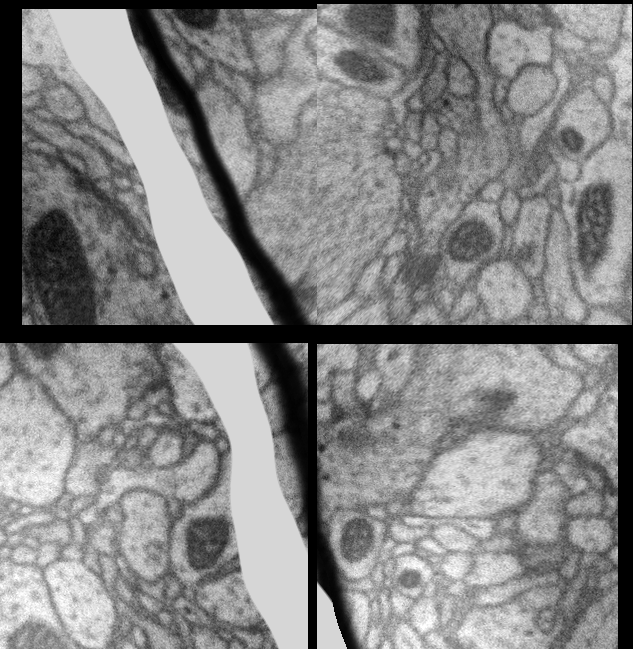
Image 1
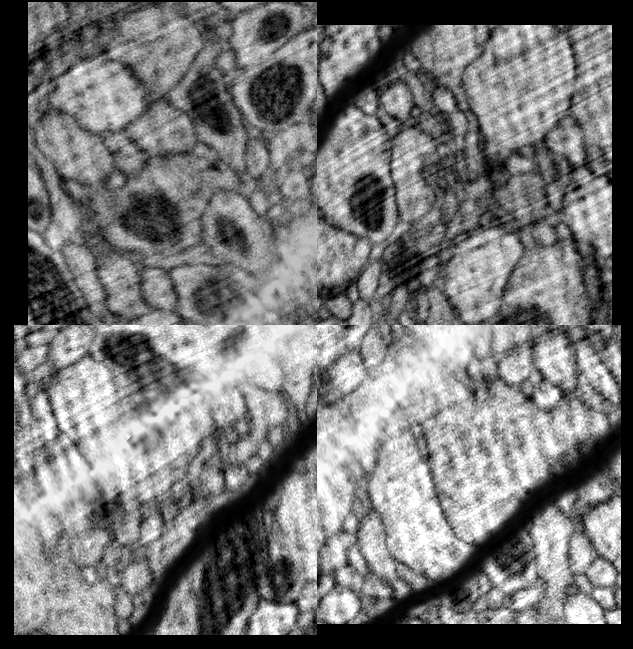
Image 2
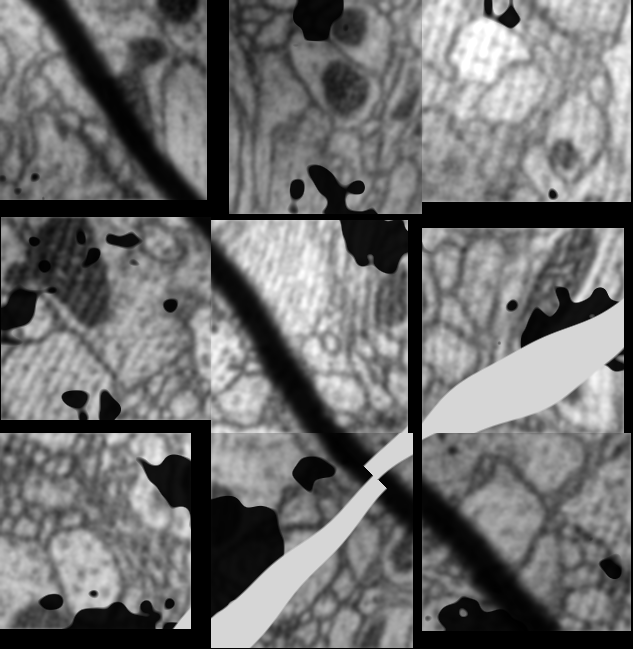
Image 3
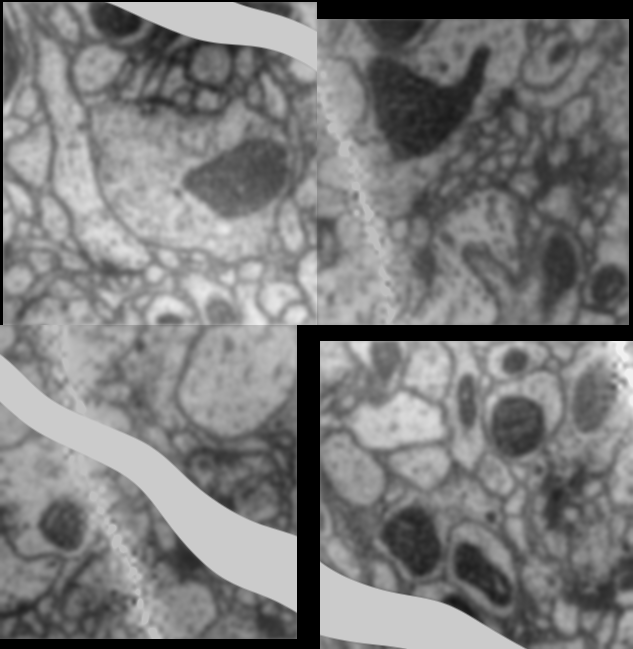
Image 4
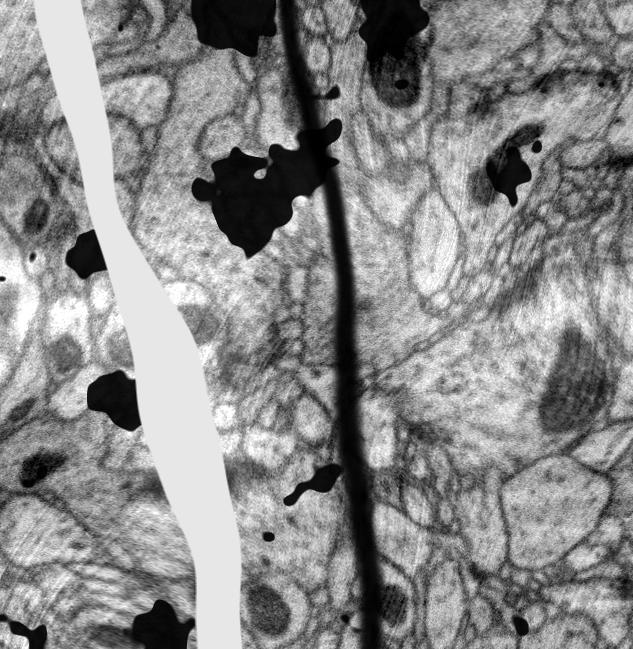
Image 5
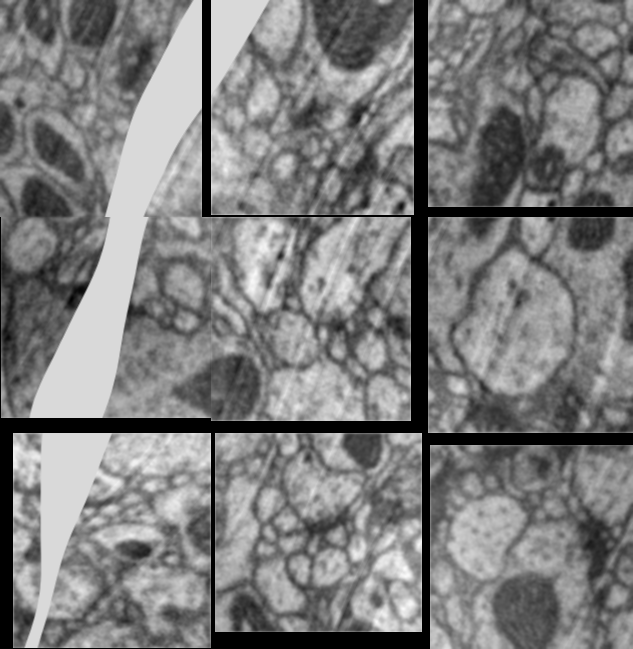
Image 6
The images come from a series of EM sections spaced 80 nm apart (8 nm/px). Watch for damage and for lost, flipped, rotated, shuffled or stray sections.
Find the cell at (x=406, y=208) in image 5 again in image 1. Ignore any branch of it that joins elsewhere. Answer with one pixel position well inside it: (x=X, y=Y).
(x=280, y=97)

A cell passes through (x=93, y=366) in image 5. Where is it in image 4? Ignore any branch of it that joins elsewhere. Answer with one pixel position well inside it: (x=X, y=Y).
(x=97, y=65)

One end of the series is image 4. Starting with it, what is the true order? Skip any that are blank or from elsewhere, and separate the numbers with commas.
4, 6, 2, 3, 1, 5

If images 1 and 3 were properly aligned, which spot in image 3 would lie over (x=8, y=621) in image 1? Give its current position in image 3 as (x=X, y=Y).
(x=10, y=597)

